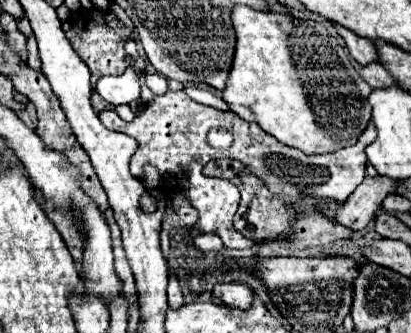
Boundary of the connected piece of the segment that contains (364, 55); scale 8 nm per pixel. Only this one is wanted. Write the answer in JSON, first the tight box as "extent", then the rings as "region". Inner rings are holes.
{"extent":[333,23,377,65],"region":[[[333,23],[333,27],[337,29],[337,33],[343,37],[349,53],[353,55],[353,59],[361,65],[365,63],[371,63],[371,61],[377,61],[377,57],[373,55],[373,41],[371,39],[365,39],[365,37],[359,37],[355,35],[353,31],[347,31],[345,27],[341,27],[339,23]]]}

